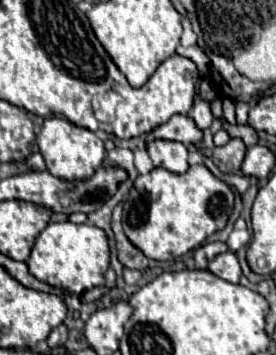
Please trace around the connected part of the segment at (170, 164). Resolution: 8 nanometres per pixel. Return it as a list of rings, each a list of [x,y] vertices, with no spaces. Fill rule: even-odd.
[[[152,141],[148,143],[148,155],[154,167],[162,167],[172,173],[186,173],[190,167],[188,149],[184,143],[178,141]]]

